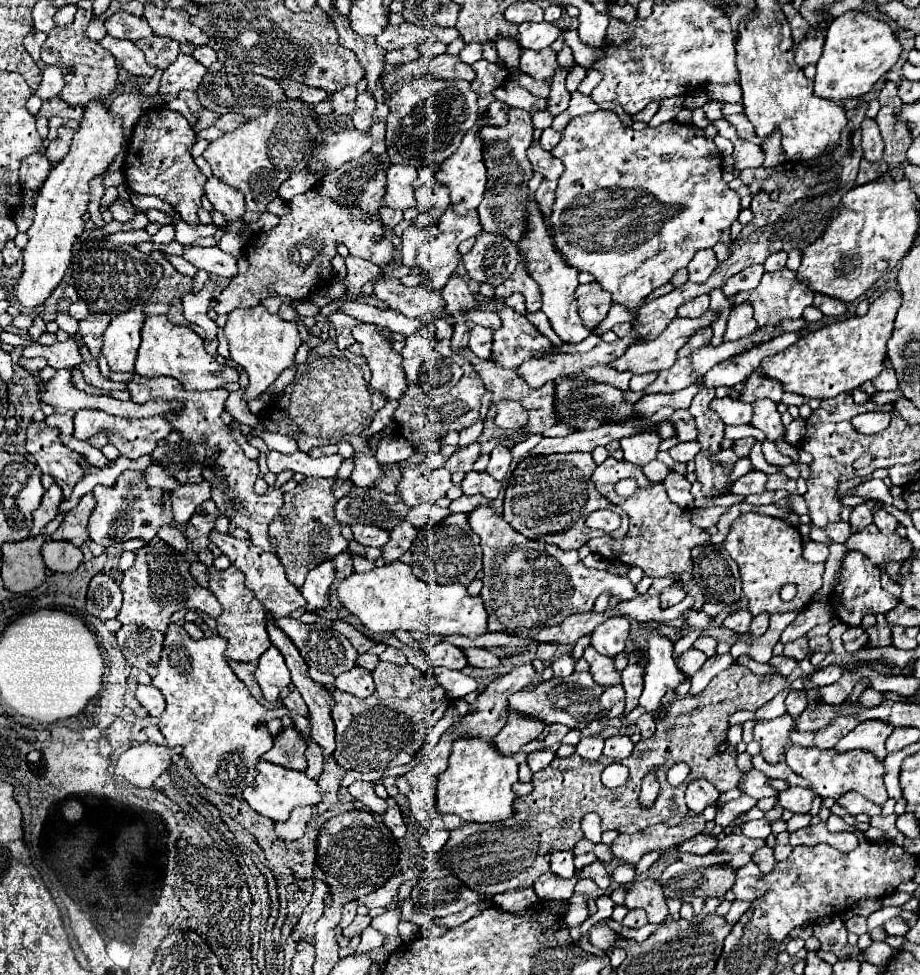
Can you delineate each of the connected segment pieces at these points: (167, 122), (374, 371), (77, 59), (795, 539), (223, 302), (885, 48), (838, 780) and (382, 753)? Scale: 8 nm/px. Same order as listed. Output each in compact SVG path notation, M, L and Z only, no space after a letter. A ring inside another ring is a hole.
M153 106L137 120L133 128L123 168L125 186L131 192L141 196L151 194L165 200L191 226L199 224L197 210L201 208L203 184L207 182L207 176L201 174L191 156L191 146L195 144L195 140L197 138L183 114L173 112L165 106Z
M375 324L355 326L353 338L361 342L363 356L371 368L371 388L379 390L385 398L401 398L407 388L405 372L401 368L401 354L397 354L393 344L379 334Z
M79 8L73 22L63 28L53 28L41 48L41 60L45 64L55 64L65 74L65 86L59 94L67 104L87 104L91 98L105 100L115 90L117 84L117 64L111 52L107 52L101 44L91 42L85 34L87 24L91 20L91 12Z
M741 514L729 526L729 534L723 540L723 548L729 552L729 556L737 562L741 570L743 594L747 598L747 608L753 616L761 612L801 612L807 604L811 604L813 596L823 586L823 564L811 564L803 560L803 538L799 530L781 518ZM787 582L797 586L797 596L791 602L783 602L779 598L779 590Z
M317 190L293 196L289 206L291 212L281 218L277 228L249 238L247 260L251 266L245 274L233 278L231 284L219 294L215 306L217 314L257 306L265 296L269 296L269 288L273 288L279 296L289 296L291 300L307 298L311 292L329 285L333 280L329 272L337 244L345 244L351 256L369 260L379 268L393 262L395 246L385 238L385 226L377 214L369 216L357 206L345 208L333 198L321 196Z
M853 10L835 18L827 28L827 40L823 54L817 62L815 74L815 94L827 100L849 100L867 94L873 84L893 68L899 60L901 44L891 32L889 24Z
M793 744L785 754L787 766L811 782L813 790L817 790L823 798L841 798L845 792L859 792L867 800L875 802L877 806L883 806L887 802L887 790L883 784L885 778L885 766L881 760L877 760L867 750L849 750L849 752L835 752L835 750L819 750L819 748L805 748L799 744Z
M379 662L377 668L373 670L375 678L375 692L369 698L357 698L341 690L331 690L335 698L335 708L333 708L333 722L337 728L337 748L333 752L337 764L345 770L357 770L357 772L373 772L373 770L385 770L391 766L401 766L409 764L421 744L425 742L427 734L435 728L435 724L443 718L449 698L447 692L441 688L437 678L433 674L423 674L411 664L399 666L391 662Z

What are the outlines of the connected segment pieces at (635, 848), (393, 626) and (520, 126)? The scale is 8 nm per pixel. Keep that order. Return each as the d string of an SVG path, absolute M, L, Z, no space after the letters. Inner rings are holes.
M700 813L694 817L685 818L677 826L655 824L635 834L619 834L617 840L611 844L611 850L621 864L637 864L641 856L645 856L651 850L667 852L669 848L697 836L699 832L705 830L706 822Z
M393 562L389 566L373 568L371 572L353 572L337 586L337 596L341 604L359 620L367 630L393 634L395 630L419 630L423 634L461 634L467 638L477 638L487 632L487 610L481 596L469 596L463 584L439 586L413 576L411 568L403 562Z
M511 110L509 124L505 128L485 126L483 132L483 158L487 166L487 192L483 202L479 204L479 218L485 232L499 232L513 242L519 242L525 236L525 222L527 222L527 202L529 202L529 188L527 182L533 174L531 164L527 160L527 148L533 142L533 126L531 114L525 110Z

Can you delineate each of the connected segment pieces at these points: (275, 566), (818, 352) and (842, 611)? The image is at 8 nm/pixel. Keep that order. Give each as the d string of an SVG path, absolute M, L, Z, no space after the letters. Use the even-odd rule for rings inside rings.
M211 532L211 542L231 560L233 566L237 566L245 574L245 586L255 594L255 598L263 604L267 614L271 614L275 620L283 616L291 616L293 610L305 606L301 592L285 578L285 570L275 554L265 552L259 546L253 546L251 540L237 540L221 532Z
M887 290L875 302L871 302L865 316L853 316L825 324L823 328L801 336L783 352L763 360L761 368L767 378L781 382L785 392L793 392L805 398L823 400L841 392L851 392L863 382L879 376L883 370L883 362L887 358L887 340L891 338L899 304L899 292Z
M853 550L845 556L841 566L841 580L833 592L833 612L849 626L861 625L865 614L886 614L899 604L899 600L881 588L881 570L861 552Z

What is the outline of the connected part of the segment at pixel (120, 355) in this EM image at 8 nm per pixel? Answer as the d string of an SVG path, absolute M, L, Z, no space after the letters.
M135 306L111 320L103 336L103 356L115 372L133 372L133 362L141 344L141 326L145 312Z

